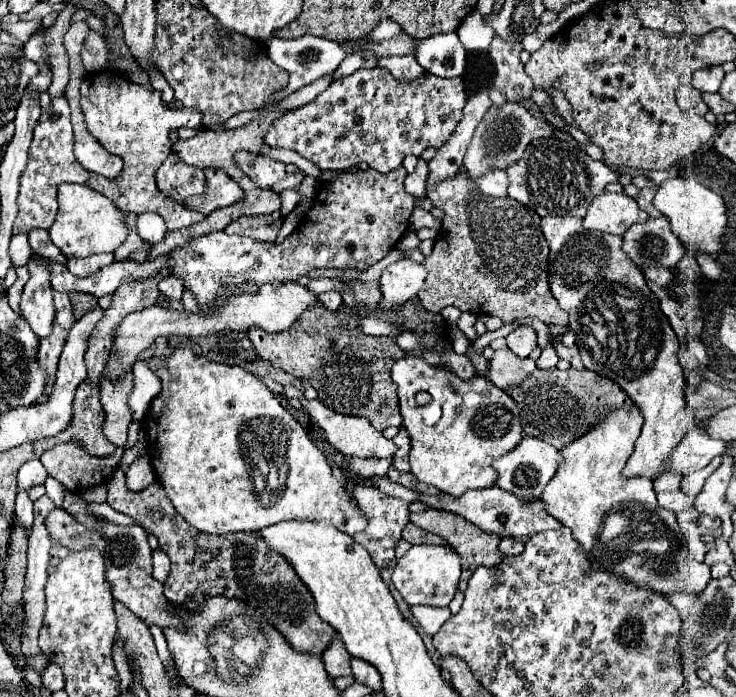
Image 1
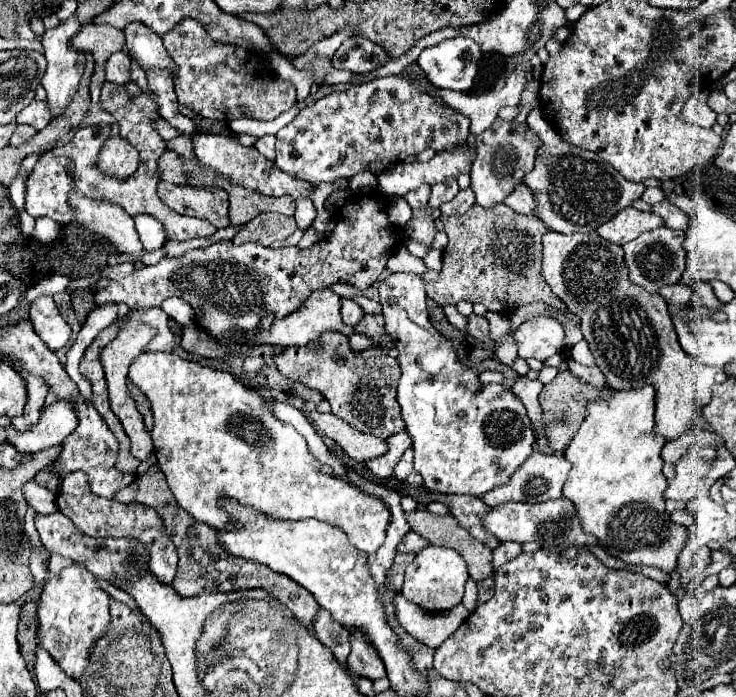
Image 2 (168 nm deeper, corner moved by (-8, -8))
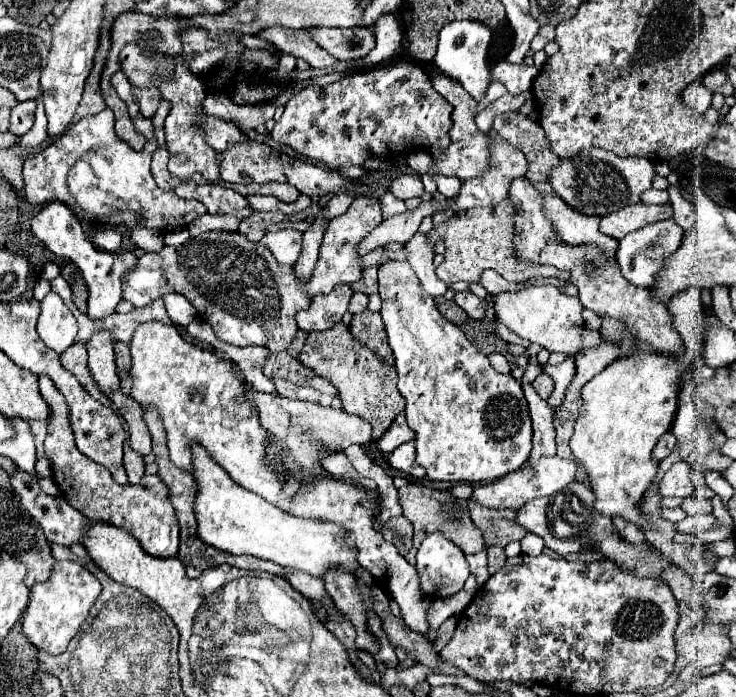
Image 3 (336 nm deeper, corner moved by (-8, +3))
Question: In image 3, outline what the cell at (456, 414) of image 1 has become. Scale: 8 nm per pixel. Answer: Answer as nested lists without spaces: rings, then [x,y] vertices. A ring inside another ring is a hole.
[[[387,260],[379,266],[379,296],[383,300],[383,324],[399,374],[399,392],[407,402],[407,424],[415,430],[417,462],[427,470],[427,478],[475,484],[491,482],[511,470],[519,470],[529,460],[533,438],[531,416],[521,384],[511,374],[495,372],[489,358],[467,340],[461,328],[439,314],[433,298],[423,290],[407,262]]]

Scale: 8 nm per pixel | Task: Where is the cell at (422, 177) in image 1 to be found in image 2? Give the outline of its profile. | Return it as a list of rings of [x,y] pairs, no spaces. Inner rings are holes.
[[[423,185],[423,187],[419,187],[419,189],[411,191],[411,193],[407,193],[407,195],[405,195],[405,201],[407,201],[413,209],[421,209],[421,207],[425,207],[425,205],[427,205],[429,189],[431,189],[429,185]]]

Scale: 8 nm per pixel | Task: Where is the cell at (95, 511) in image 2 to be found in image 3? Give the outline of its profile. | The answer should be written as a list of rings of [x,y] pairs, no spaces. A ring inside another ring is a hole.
[[[39,376],[39,392],[51,408],[51,418],[47,422],[45,454],[53,468],[53,480],[65,500],[73,508],[83,512],[83,516],[89,520],[105,520],[109,524],[125,528],[127,532],[131,532],[133,538],[139,540],[147,554],[157,558],[177,556],[179,522],[167,486],[163,486],[163,480],[159,476],[143,476],[139,484],[117,484],[109,470],[77,450],[75,438],[71,434],[71,422],[67,416],[67,402],[63,400],[63,394],[55,388],[55,384],[51,384],[49,376]]]

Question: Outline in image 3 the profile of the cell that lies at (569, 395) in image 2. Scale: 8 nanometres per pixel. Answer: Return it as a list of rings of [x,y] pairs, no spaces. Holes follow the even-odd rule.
[[[541,372],[537,378],[535,378],[535,382],[533,382],[533,388],[535,388],[535,392],[541,396],[541,398],[549,398],[551,394],[553,394],[553,378],[549,376],[549,374],[545,374],[545,372]]]

